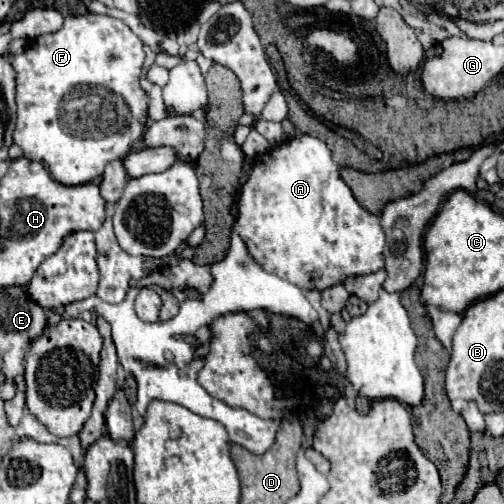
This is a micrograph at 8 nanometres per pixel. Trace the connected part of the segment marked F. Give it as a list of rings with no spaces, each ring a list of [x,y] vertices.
[[[84,14],[84,16],[68,16],[64,20],[64,26],[58,32],[52,34],[44,34],[38,36],[36,40],[30,42],[30,46],[22,52],[22,54],[14,54],[10,56],[12,66],[16,68],[16,104],[18,104],[18,120],[16,120],[16,128],[14,128],[14,144],[18,144],[24,152],[24,158],[30,160],[40,160],[42,164],[48,166],[48,172],[52,174],[54,180],[58,180],[64,186],[78,186],[78,184],[86,184],[94,178],[100,178],[104,174],[104,168],[108,162],[120,160],[124,158],[140,140],[144,126],[146,126],[146,114],[148,114],[148,96],[146,92],[140,88],[140,74],[142,74],[142,66],[144,66],[144,44],[142,40],[122,22],[110,16],[98,16],[98,14]]]

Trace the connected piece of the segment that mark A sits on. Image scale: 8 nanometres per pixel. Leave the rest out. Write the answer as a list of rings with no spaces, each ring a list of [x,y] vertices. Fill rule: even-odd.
[[[298,134],[258,156],[240,194],[234,230],[242,236],[252,258],[262,264],[266,272],[272,272],[300,288],[320,290],[344,282],[348,276],[376,272],[384,266],[384,232],[380,218],[366,212],[356,202],[338,170],[340,168],[334,164],[328,146],[308,134]]]

